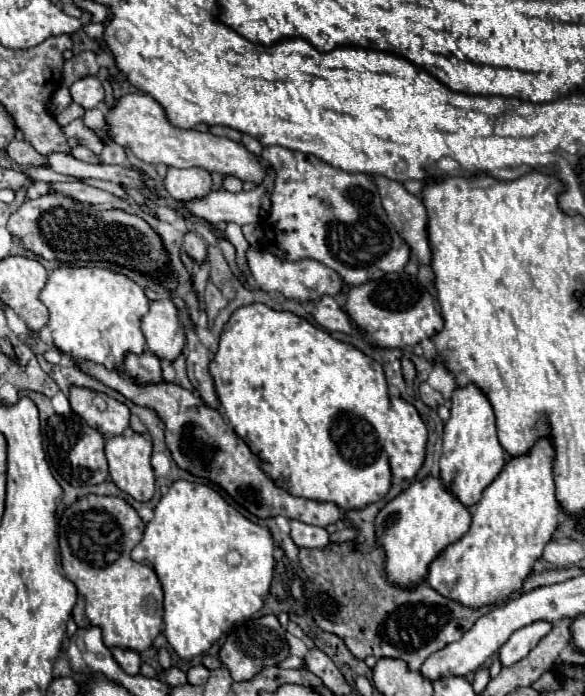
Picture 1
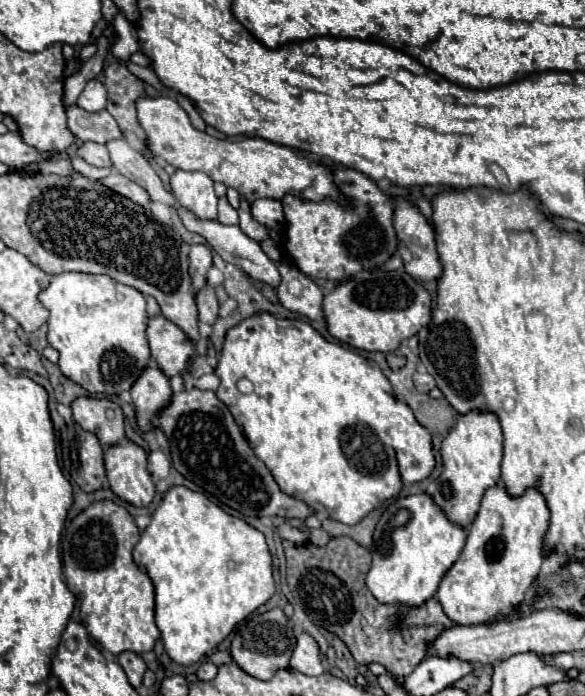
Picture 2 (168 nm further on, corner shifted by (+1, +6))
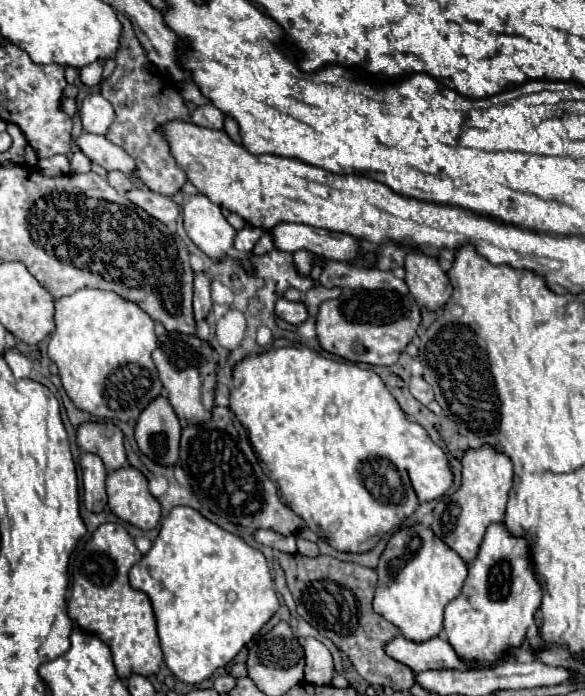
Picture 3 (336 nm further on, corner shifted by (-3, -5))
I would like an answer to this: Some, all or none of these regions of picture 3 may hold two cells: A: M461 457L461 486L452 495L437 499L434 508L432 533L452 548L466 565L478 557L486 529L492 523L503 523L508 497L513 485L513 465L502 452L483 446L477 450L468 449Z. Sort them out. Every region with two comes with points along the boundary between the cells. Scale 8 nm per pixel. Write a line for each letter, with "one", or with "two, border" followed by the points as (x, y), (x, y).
A: one

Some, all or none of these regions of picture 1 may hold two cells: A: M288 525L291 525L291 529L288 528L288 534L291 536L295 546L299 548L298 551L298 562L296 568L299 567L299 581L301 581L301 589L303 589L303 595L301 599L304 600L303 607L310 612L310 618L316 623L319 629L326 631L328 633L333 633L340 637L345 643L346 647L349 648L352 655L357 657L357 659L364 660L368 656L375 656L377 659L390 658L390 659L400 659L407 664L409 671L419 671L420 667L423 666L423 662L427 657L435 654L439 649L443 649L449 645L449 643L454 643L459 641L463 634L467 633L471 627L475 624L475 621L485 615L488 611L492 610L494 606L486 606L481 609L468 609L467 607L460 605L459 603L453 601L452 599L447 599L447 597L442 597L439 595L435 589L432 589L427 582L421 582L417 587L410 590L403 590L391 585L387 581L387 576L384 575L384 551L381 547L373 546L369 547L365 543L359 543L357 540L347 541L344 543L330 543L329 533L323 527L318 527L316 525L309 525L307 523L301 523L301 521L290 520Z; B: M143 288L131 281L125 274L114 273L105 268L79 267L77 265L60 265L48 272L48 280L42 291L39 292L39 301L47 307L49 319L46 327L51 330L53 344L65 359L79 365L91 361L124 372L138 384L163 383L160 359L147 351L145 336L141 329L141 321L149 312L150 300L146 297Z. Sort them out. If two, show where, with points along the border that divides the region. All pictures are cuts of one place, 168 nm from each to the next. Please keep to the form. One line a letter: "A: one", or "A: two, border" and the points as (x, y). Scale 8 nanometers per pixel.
A: two, border (329, 541), (325, 546), (321, 547), (299, 548)
B: two, border (146, 351), (140, 354), (129, 352), (123, 359), (124, 371)

